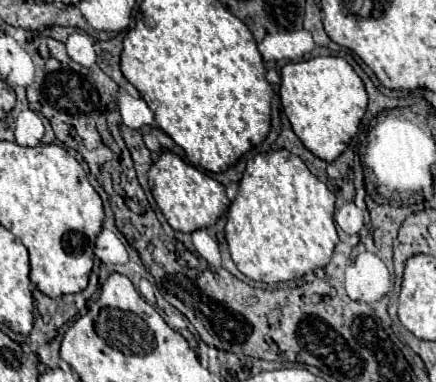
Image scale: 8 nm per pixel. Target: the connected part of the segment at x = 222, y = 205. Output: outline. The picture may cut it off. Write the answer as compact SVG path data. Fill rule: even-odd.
M170 151L162 153L160 159L156 163L152 163L152 167L148 171L148 183L150 183L150 191L156 199L156 205L160 207L160 211L164 213L166 221L170 223L170 227L174 231L194 233L198 229L210 227L230 207L226 189L218 181L204 175L196 167L184 163L178 155L174 155Z

